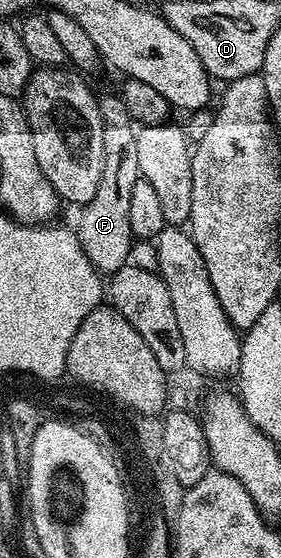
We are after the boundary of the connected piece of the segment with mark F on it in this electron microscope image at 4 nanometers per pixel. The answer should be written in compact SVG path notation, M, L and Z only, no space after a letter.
M117 93L101 95L98 98L98 107L104 128L104 172L100 172L100 184L96 187L96 196L92 196L92 200L88 200L79 209L82 211L78 214L76 233L88 260L97 268L99 274L109 276L116 273L120 267L127 265L130 260L132 235L128 224L128 204L132 200L132 187L136 185L141 170L138 165L139 157L136 156L138 130L136 125L134 126L135 115L126 111L126 105Z

